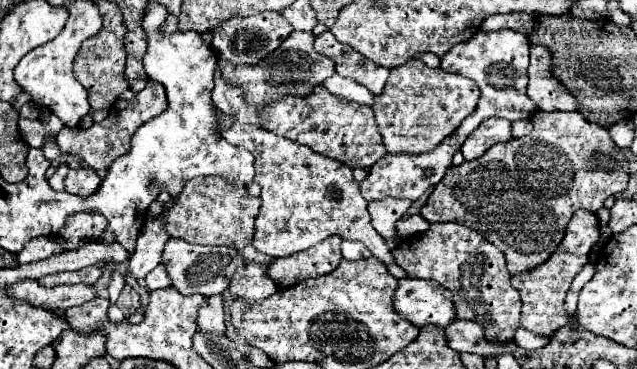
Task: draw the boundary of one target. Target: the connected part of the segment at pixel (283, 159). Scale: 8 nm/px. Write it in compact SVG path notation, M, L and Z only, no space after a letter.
M237 121L229 131L225 131L223 137L233 145L245 147L255 157L255 181L261 185L261 209L255 219L253 247L259 253L265 253L269 257L287 257L291 253L303 251L303 249L323 241L325 237L331 237L337 233L343 239L365 243L369 247L369 251L373 253L373 257L377 257L379 261L383 261L387 265L395 263L385 239L371 227L367 201L361 197L359 185L355 183L351 169L345 163L333 161L319 153L313 153L313 149L309 149L297 141L275 135L263 127L249 127L241 121Z

